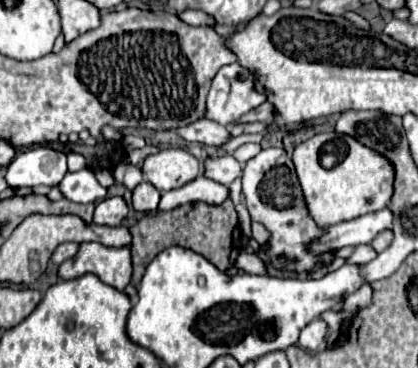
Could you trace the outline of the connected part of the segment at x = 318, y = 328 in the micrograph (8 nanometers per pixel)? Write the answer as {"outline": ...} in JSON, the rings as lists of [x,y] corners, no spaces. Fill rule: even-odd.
{"outline":[[[315,319],[311,321],[303,331],[301,331],[301,337],[299,337],[299,347],[307,349],[307,351],[317,351],[323,347],[325,343],[325,335],[327,335],[329,327],[323,319]]]}

